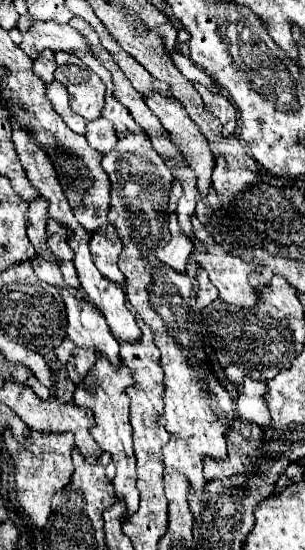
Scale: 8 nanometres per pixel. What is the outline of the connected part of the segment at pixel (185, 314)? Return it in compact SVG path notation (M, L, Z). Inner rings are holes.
M36 22L32 28L24 34L24 40L20 48L30 56L38 58L38 54L44 48L50 48L52 52L64 50L70 54L76 54L88 68L92 68L108 86L106 92L106 106L104 106L104 118L108 118L118 134L118 146L104 154L102 166L106 174L112 180L112 200L114 204L114 192L122 192L122 208L126 208L126 214L130 212L130 222L116 228L124 250L120 254L118 266L126 276L126 296L134 310L140 314L140 318L154 328L154 344L160 350L160 366L164 370L164 414L158 418L166 430L170 432L170 442L162 448L164 464L166 468L174 468L188 476L190 488L196 496L202 496L206 488L206 478L202 474L204 458L226 458L226 432L230 430L230 424L236 418L234 402L230 392L222 386L222 382L216 378L214 368L206 356L204 350L204 338L196 330L196 308L194 308L194 294L192 294L192 282L186 274L178 274L172 268L166 268L160 260L156 260L156 248L160 242L170 238L168 232L168 194L172 188L172 174L170 168L162 162L162 158L154 152L150 138L146 138L146 132L138 128L130 112L126 112L126 106L116 100L112 76L108 70L102 68L102 64L96 62L94 56L90 56L90 46L86 44L86 38L74 32L70 24L56 24L56 22ZM166 292L190 292L186 300L158 300L158 296L166 296Z

